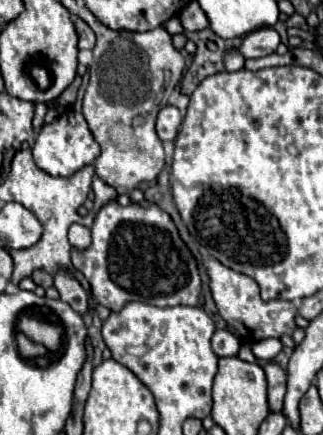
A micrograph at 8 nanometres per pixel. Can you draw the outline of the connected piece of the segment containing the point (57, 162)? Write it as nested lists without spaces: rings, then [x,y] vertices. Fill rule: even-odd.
[[[73,108],[65,110],[55,122],[45,124],[43,130],[39,132],[35,146],[33,146],[33,160],[35,164],[47,172],[49,176],[73,176],[75,172],[79,172],[81,168],[89,166],[95,162],[95,158],[101,154],[99,144],[95,142],[87,120],[83,118],[81,112],[75,112]]]

